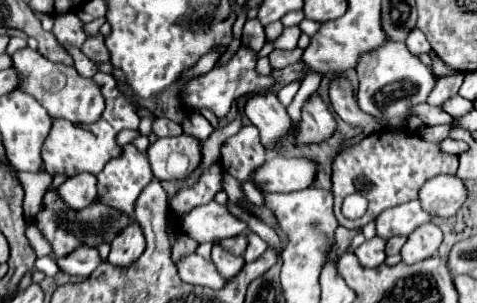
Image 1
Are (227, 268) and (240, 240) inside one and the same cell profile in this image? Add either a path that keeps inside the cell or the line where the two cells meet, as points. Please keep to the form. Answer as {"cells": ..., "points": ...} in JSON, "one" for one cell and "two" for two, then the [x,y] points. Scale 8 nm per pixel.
{"cells":"two","points":[[219,242],[230,253],[232,253],[232,255],[243,256]]}

